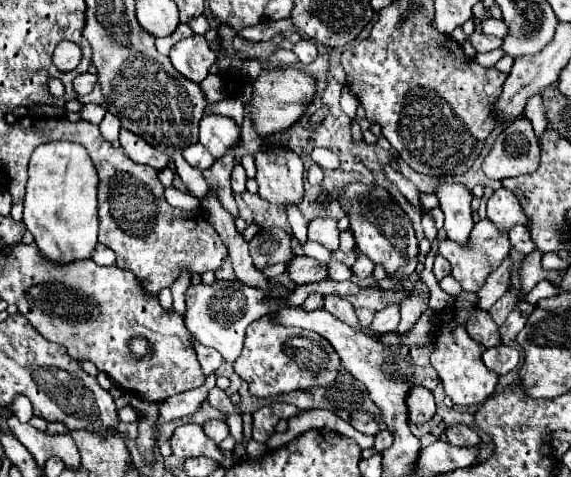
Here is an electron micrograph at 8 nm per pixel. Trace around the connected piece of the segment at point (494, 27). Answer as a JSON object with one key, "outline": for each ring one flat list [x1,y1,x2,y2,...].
{"outline":[[494,18,484,20,482,30,484,30,484,34,492,34,492,36,500,36,500,38,506,38,506,34,508,34,508,26,502,20,494,20]]}

